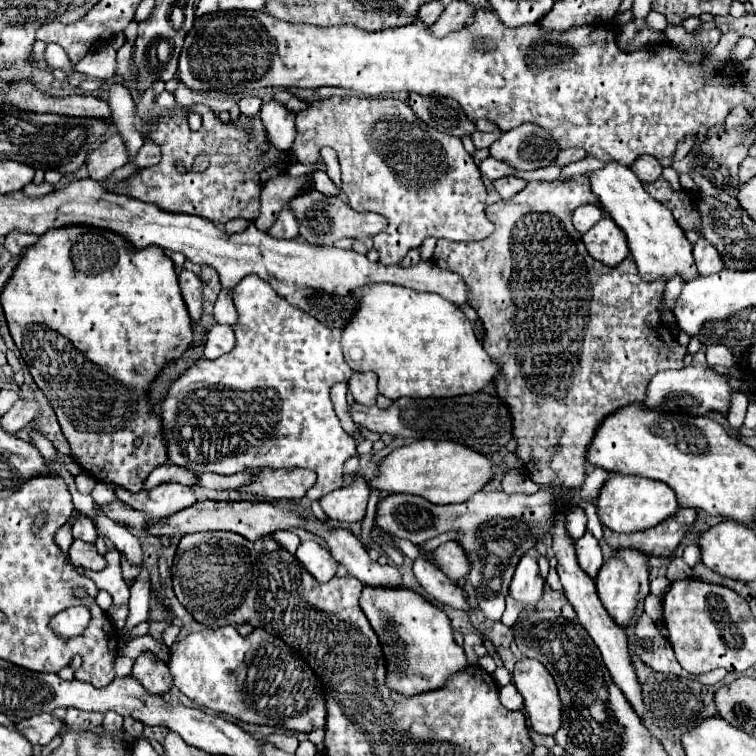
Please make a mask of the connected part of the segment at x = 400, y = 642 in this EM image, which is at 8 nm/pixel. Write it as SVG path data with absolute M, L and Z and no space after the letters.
M365 587L361 593L361 609L381 639L385 657L385 685L403 695L419 695L447 685L449 677L463 671L469 663L463 647L453 639L449 617L425 601L419 593L401 587L401 591L373 591Z

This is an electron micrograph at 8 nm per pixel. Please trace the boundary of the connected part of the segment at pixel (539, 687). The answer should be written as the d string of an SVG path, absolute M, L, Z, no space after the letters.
M521 659L515 663L513 683L525 699L531 727L543 735L555 735L561 727L561 701L549 671L537 659Z

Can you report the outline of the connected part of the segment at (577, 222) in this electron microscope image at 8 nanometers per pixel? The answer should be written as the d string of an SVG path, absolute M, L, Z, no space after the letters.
M587 203L587 205L581 205L581 207L577 207L577 209L573 211L573 225L575 225L575 229L577 229L579 233L585 233L585 231L589 231L601 217L603 217L603 211L601 211L597 205Z

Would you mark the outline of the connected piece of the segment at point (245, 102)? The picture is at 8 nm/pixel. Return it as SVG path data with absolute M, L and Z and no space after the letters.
M245 97L245 99L241 99L241 101L239 101L239 109L241 109L241 113L243 113L243 115L253 117L253 115L257 115L257 113L259 113L261 103L263 103L263 101L261 101L259 97Z

